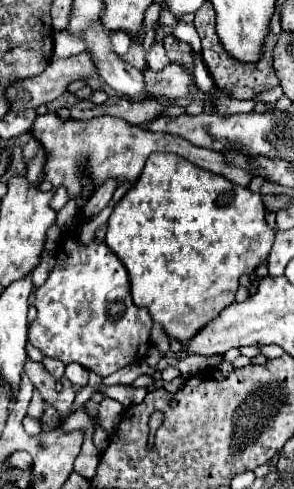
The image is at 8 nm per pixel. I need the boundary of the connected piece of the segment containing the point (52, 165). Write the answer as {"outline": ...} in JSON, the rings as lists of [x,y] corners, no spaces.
{"outline":[[[46,113],[36,117],[36,127],[32,127],[32,135],[40,141],[44,151],[48,153],[44,165],[44,181],[50,181],[54,187],[64,187],[72,199],[84,197],[84,177],[92,181],[92,191],[96,191],[104,181],[114,179],[118,185],[122,183],[136,183],[146,159],[152,153],[178,153],[192,161],[198,167],[208,171],[220,173],[230,181],[248,187],[250,179],[244,173],[236,173],[236,169],[228,169],[224,165],[224,157],[218,151],[210,151],[204,147],[196,147],[186,139],[172,137],[166,133],[152,133],[140,125],[128,125],[126,121],[112,119],[112,117],[96,117],[90,121],[74,121],[74,119],[60,119],[56,113]]]}

